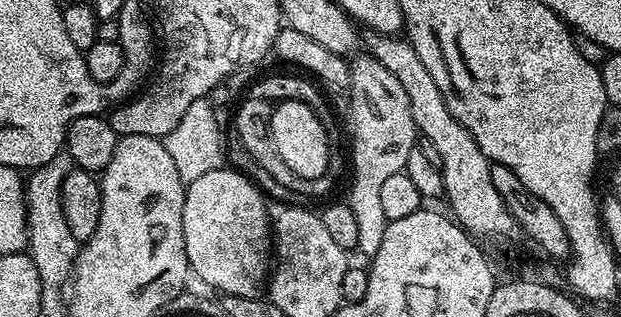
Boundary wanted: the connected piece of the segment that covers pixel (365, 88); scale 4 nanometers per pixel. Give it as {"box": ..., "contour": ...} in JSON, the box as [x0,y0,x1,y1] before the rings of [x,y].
{"box":[347,53,419,257],"contour":[[[365,53],[352,60],[347,94],[349,119],[353,122],[353,184],[349,187],[347,202],[355,215],[356,250],[362,251],[365,257],[372,257],[379,253],[387,222],[379,202],[381,186],[395,177],[395,173],[404,171],[407,153],[418,146],[419,136],[411,117],[411,101],[407,101],[403,85],[372,55]]]}

